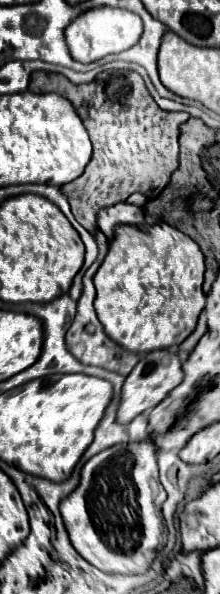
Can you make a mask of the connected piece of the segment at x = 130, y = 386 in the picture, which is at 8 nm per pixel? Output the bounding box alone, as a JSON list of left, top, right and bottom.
[116,350,182,424]

